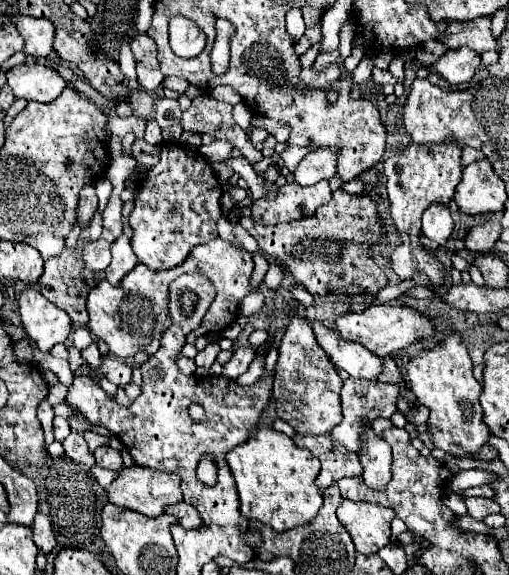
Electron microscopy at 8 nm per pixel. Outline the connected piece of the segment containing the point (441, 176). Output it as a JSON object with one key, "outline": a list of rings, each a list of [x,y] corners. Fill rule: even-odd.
{"outline":[[[455,139],[443,141],[443,143],[423,143],[415,145],[411,143],[403,151],[395,153],[393,157],[385,159],[385,175],[387,175],[387,193],[389,193],[389,213],[395,221],[397,233],[401,237],[401,245],[393,251],[391,265],[393,271],[399,275],[401,281],[411,279],[415,273],[423,271],[433,285],[443,283],[443,265],[431,257],[427,251],[423,251],[423,243],[419,241],[421,233],[421,213],[431,203],[449,203],[453,197],[453,191],[461,179],[461,143]]]}

